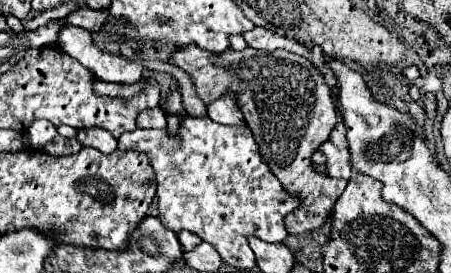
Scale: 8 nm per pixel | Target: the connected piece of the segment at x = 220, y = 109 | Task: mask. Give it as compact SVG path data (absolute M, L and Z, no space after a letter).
M224 95L218 101L212 101L208 105L208 117L222 125L244 125L244 119L242 119L242 113L238 111L234 95Z

